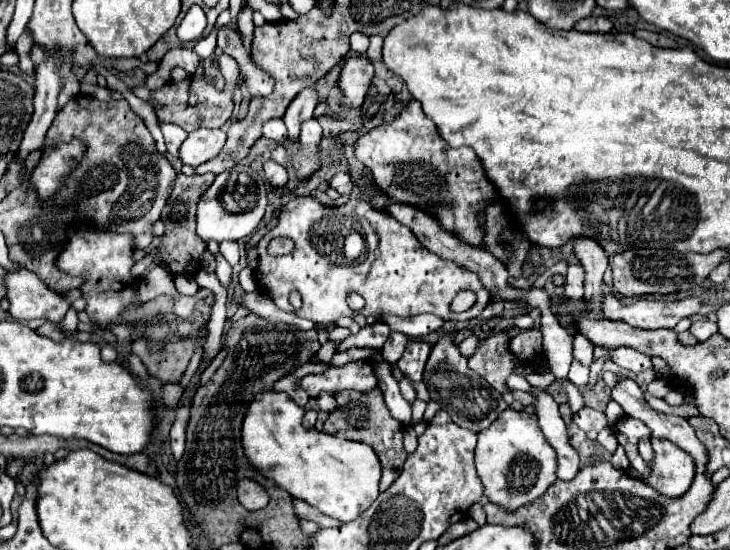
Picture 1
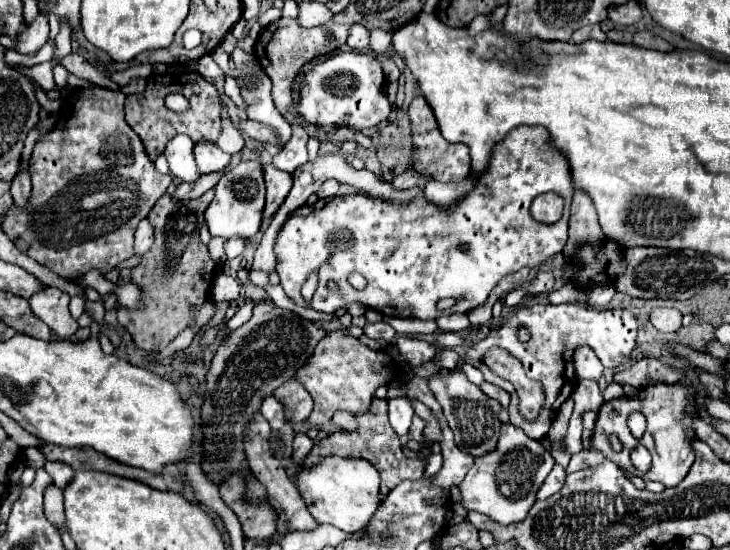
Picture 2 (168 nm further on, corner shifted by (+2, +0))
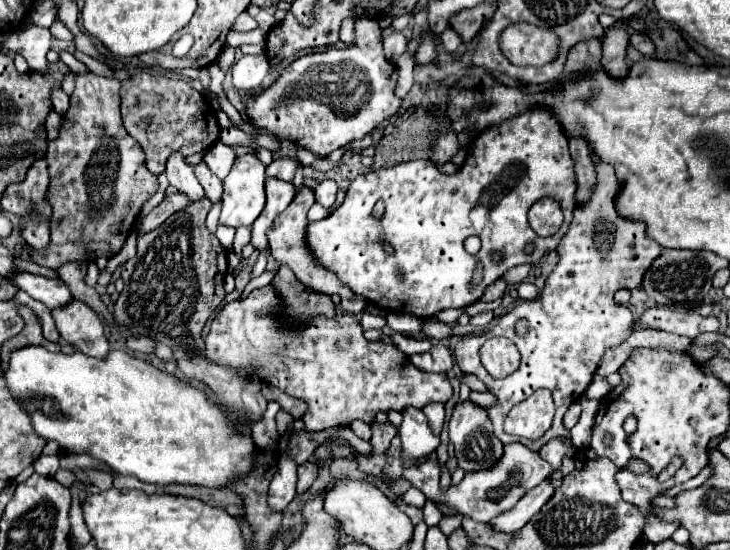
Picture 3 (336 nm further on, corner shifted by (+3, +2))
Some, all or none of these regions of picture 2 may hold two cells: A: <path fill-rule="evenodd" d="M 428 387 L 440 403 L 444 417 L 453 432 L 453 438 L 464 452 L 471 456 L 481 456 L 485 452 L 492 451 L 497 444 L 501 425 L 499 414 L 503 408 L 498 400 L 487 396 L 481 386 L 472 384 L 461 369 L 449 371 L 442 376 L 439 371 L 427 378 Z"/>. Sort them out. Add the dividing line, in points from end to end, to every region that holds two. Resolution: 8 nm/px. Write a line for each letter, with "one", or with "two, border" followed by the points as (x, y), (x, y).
A: one

